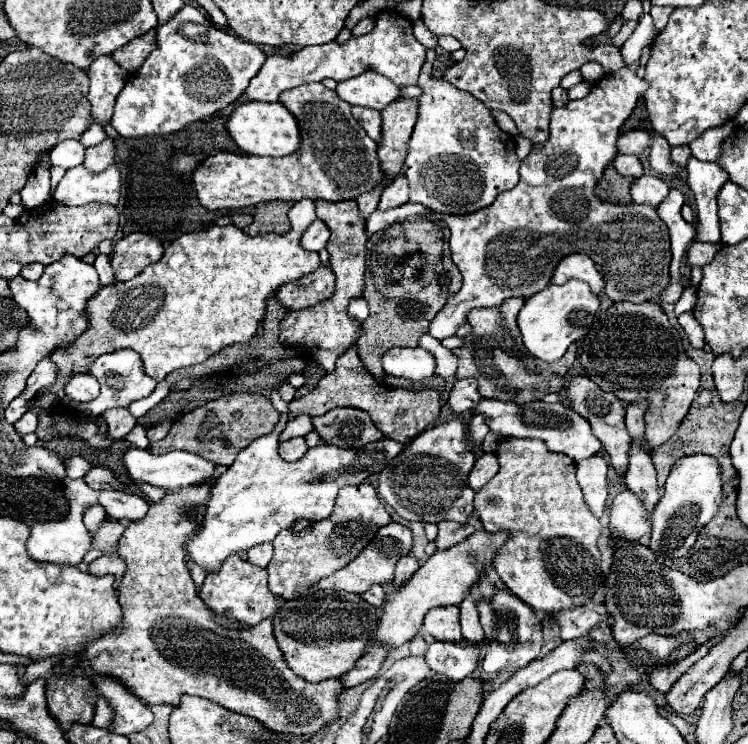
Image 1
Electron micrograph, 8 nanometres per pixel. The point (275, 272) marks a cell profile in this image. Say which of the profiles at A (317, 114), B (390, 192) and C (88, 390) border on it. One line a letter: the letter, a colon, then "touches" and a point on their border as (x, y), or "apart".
A: touches (305, 198)
B: apart
C: touches (69, 377)

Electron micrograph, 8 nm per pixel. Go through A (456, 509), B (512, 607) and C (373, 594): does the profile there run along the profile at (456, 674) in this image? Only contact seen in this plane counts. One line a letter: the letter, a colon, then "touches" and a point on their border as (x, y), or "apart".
A: apart
B: touches (480, 660)
C: apart

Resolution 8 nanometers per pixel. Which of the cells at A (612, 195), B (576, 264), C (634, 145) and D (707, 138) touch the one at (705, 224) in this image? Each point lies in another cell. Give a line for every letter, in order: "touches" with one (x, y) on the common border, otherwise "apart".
A: apart
B: apart
C: apart
D: touches (701, 159)

